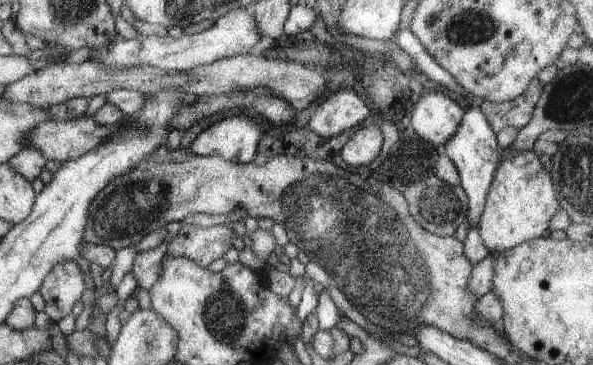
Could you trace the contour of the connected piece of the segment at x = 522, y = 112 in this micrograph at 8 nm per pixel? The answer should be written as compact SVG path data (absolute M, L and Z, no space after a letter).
M535 78L526 91L516 99L502 103L484 99L479 102L479 106L482 108L482 113L488 118L494 133L498 134L506 127L520 130L533 119L533 113L543 94L544 84Z

